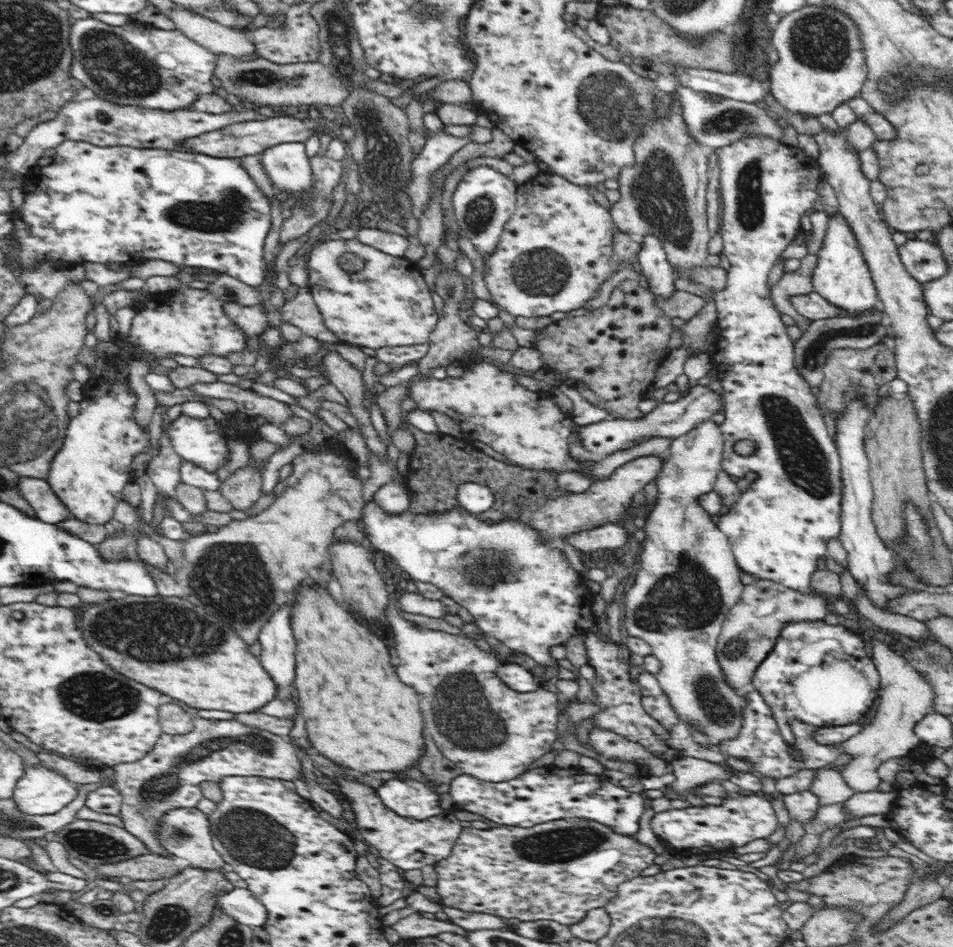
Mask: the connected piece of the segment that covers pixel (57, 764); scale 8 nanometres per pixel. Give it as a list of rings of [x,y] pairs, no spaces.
[[[37,752],[36,755],[40,759],[41,765],[63,774],[77,786],[101,781],[98,770],[86,768],[86,766],[74,762],[72,759],[67,759],[61,754]]]

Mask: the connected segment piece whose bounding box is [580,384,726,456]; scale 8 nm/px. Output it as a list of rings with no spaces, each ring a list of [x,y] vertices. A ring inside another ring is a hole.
[[[694,385],[682,394],[682,397],[671,404],[660,402],[657,408],[646,414],[640,420],[632,419],[603,419],[597,424],[583,426],[580,430],[580,439],[584,447],[590,452],[598,454],[614,454],[616,451],[626,450],[650,438],[668,438],[676,440],[678,436],[686,435],[692,428],[698,428],[700,422],[712,418],[716,413],[725,410],[724,396],[714,393],[708,386]]]

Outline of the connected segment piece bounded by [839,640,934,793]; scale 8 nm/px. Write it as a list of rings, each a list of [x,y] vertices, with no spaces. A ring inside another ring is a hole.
[[[873,640],[872,661],[881,679],[880,704],[870,723],[839,746],[842,753],[852,756],[841,773],[846,784],[856,793],[878,791],[881,782],[878,767],[887,760],[905,757],[914,752],[920,744],[918,735],[914,733],[914,726],[927,714],[932,713],[934,702],[932,685],[921,676],[921,672],[918,672],[914,665],[910,665],[910,661],[904,655],[894,651],[888,644]]]

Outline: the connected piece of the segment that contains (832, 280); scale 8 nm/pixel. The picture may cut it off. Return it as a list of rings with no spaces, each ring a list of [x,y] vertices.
[[[841,213],[829,216],[827,226],[823,245],[817,252],[817,266],[813,270],[813,279],[811,280],[813,290],[830,304],[845,310],[847,312],[845,318],[860,317],[862,312],[880,305],[873,276],[850,225]]]

